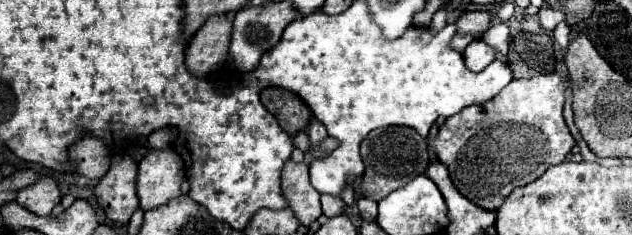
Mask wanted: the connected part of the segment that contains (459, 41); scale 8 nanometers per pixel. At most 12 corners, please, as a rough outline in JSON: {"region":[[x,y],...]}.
{"region":[[455,34],[451,48],[463,54],[465,46],[481,38],[481,34]]}

